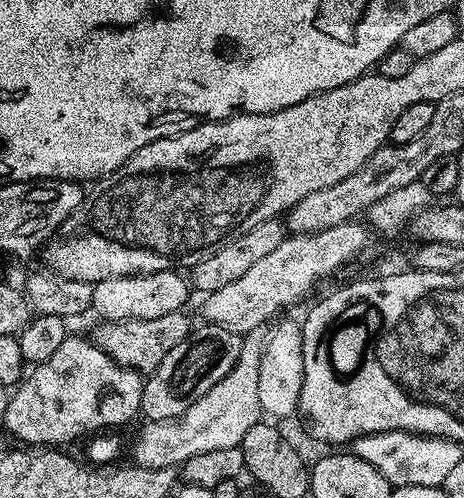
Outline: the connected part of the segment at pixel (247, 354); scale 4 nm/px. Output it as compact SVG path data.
M263 329L251 330L249 334L243 335L234 368L230 368L230 372L221 382L214 384L214 388L210 388L210 392L206 392L202 400L192 404L182 416L177 418L161 422L145 421L143 423L145 426L141 428L140 435L137 436L136 443L132 446L131 461L142 468L170 466L180 468L183 467L186 460L190 460L190 456L198 456L202 452L215 452L218 448L239 446L242 436L246 436L246 432L250 432L250 428L254 428L254 424L261 421L262 418L262 411L258 404L258 368L262 360L265 341L266 334Z

